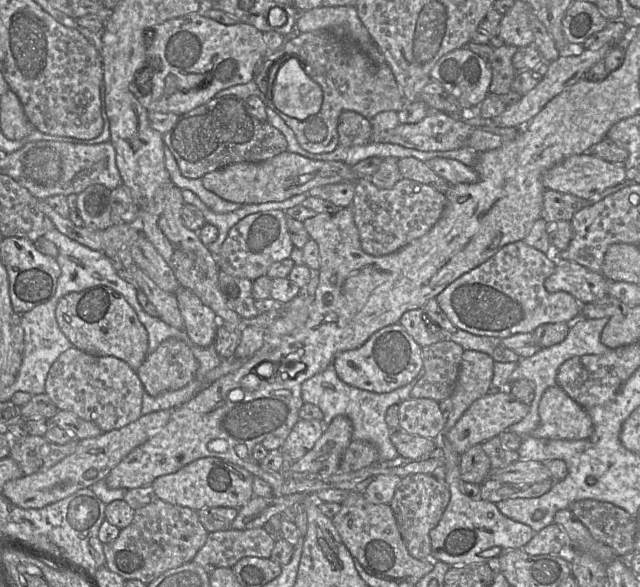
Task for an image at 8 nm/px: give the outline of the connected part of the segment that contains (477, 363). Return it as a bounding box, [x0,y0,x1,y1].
[445,350,493,430]

